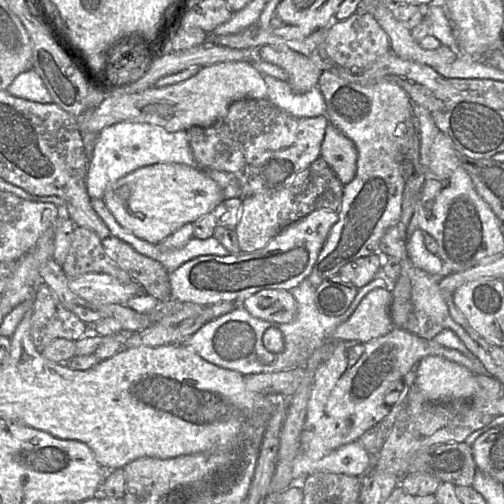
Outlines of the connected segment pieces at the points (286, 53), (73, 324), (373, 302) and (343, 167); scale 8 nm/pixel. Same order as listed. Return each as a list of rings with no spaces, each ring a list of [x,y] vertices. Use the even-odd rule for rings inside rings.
[[[261,46],[258,48],[258,56],[284,69],[288,73],[287,82],[296,93],[303,94],[317,87],[323,73],[312,60],[287,46]]]
[[[46,283],[39,284],[33,301],[30,331],[39,352],[56,339],[77,341],[88,334],[89,325],[68,310]]]
[[[372,290],[362,299],[352,316],[335,328],[332,339],[370,342],[384,336],[392,328],[391,303],[390,290]]]
[[[330,123],[326,128],[320,157],[329,164],[344,185],[354,179],[357,169],[357,148],[351,139]]]

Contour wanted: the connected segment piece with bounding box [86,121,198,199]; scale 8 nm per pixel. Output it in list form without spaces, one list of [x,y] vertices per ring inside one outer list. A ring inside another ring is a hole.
[[[139,122],[116,123],[98,134],[86,175],[86,190],[90,199],[102,199],[107,188],[118,179],[141,167],[164,163],[198,167],[187,131],[168,132],[160,126]]]

